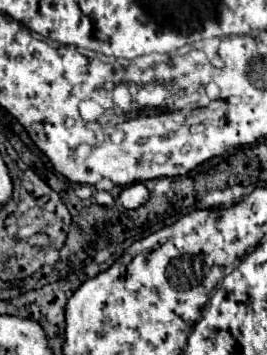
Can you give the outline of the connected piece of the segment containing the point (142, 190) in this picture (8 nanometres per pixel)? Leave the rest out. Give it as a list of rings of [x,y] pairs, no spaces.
[[[136,182],[136,184],[130,184],[130,186],[126,186],[122,192],[120,192],[120,204],[126,208],[126,210],[136,210],[136,208],[140,208],[146,200],[148,200],[148,190],[146,190],[146,186],[144,184],[140,184],[140,182]]]

